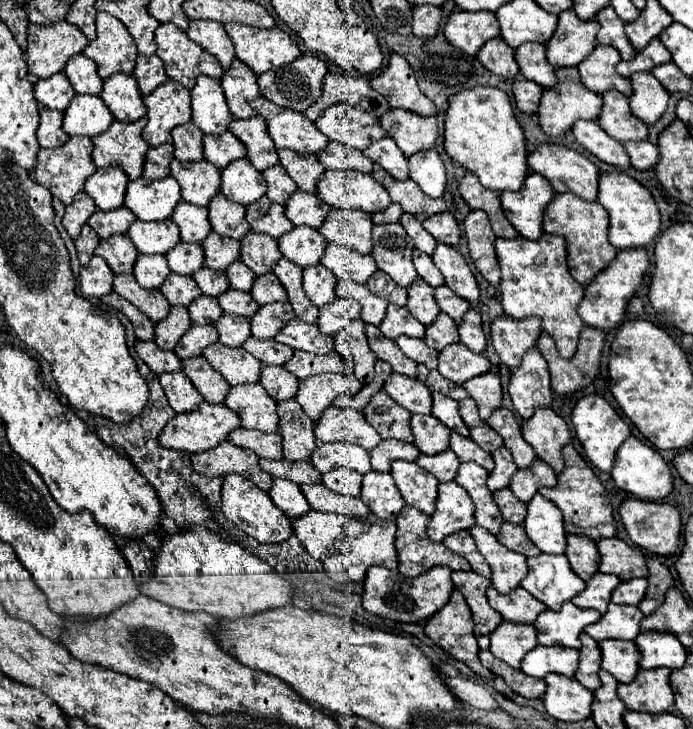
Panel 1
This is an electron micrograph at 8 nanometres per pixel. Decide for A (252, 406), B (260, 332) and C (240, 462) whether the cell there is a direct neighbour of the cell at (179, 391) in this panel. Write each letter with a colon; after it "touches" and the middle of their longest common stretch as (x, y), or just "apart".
A: apart
B: apart
C: apart

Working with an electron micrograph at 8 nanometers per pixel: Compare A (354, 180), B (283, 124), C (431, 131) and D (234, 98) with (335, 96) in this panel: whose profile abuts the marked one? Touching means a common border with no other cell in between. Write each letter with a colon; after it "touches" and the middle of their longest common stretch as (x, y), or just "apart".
A: apart
B: touches (307, 117)
C: touches (385, 114)
D: apart

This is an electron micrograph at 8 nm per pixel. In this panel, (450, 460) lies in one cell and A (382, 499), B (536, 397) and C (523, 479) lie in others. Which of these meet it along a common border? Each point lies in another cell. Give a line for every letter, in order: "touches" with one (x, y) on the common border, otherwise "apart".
A: apart
B: apart
C: apart

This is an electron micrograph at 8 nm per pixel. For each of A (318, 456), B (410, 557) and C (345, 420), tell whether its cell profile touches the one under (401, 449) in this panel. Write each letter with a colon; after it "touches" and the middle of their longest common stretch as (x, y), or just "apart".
A: touches (370, 460)
B: apart
C: touches (377, 445)

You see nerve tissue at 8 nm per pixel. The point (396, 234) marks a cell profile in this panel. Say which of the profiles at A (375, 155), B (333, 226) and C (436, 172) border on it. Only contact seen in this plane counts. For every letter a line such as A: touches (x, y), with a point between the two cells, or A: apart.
A: apart
B: touches (372, 239)
C: apart

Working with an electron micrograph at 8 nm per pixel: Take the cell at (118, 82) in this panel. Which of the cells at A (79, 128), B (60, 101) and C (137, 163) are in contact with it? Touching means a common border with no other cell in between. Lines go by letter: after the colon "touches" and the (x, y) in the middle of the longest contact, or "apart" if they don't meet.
A: touches (107, 107)
B: apart
C: touches (130, 121)

